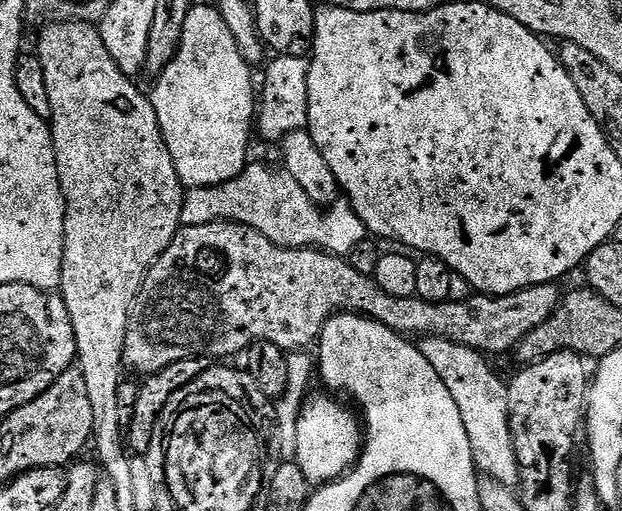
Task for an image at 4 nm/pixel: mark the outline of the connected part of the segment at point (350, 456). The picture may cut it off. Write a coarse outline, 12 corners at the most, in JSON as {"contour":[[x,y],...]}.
{"contour":[[305,400],[296,465],[309,486],[343,477],[362,452],[357,414]]}

